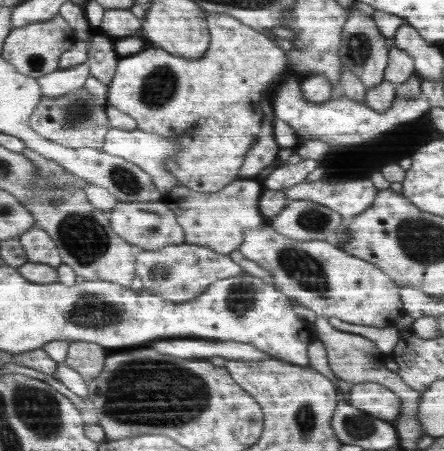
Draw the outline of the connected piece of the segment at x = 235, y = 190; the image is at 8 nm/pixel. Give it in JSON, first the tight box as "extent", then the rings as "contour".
{"extent":[165,178,266,256],"contour":[[[237,178],[223,190],[201,193],[183,186],[175,186],[175,191],[165,195],[165,201],[177,215],[177,219],[187,232],[187,243],[211,248],[220,255],[229,256],[242,248],[244,235],[248,230],[257,230],[266,224],[260,211],[260,195],[263,185],[255,178]]]}

